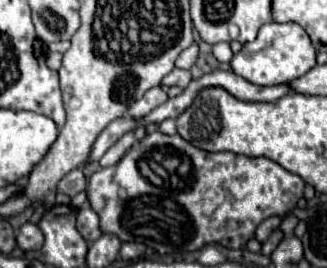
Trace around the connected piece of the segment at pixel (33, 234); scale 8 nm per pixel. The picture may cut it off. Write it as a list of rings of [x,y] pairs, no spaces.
[[[26,222],[26,224],[20,226],[16,242],[18,242],[18,246],[22,250],[40,250],[44,238],[42,238],[42,232],[40,232],[40,228],[36,224]]]

